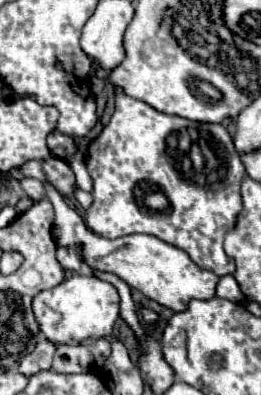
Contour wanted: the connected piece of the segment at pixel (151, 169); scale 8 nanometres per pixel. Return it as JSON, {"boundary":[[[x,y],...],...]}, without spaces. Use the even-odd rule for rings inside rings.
{"boundary":[[[115,87],[115,111],[111,121],[101,135],[89,143],[85,157],[87,171],[93,179],[93,203],[85,211],[85,225],[107,239],[133,233],[155,235],[161,241],[187,251],[201,269],[209,269],[219,277],[233,273],[233,259],[223,251],[223,237],[241,211],[239,185],[245,167],[237,151],[233,151],[233,139],[223,125],[203,127],[183,117],[159,113]],[[189,127],[205,130],[205,147],[211,149],[211,157],[223,161],[217,169],[217,177],[209,181],[217,185],[193,183],[191,179],[197,173],[193,169],[189,173],[175,169],[165,153],[167,137]]]}

